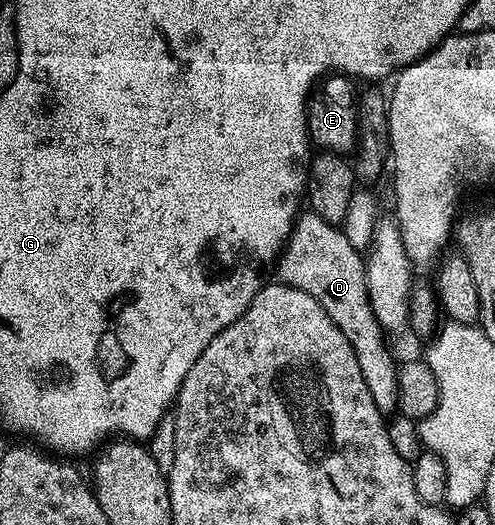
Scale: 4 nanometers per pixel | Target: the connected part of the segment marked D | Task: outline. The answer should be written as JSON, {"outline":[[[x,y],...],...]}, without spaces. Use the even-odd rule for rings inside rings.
{"outline":[[[308,210],[297,216],[288,243],[278,257],[279,279],[291,288],[310,294],[310,298],[326,310],[330,322],[334,322],[350,342],[354,358],[358,358],[358,370],[362,370],[362,378],[366,378],[366,390],[370,390],[370,398],[374,398],[374,406],[382,413],[392,414],[400,407],[398,364],[388,353],[384,327],[374,318],[370,306],[365,263],[362,252],[347,241],[343,230]]]}

